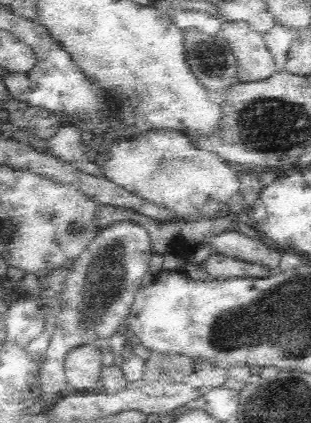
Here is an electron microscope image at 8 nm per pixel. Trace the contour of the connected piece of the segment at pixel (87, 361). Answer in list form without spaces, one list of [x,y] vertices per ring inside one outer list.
[[[94,344],[73,347],[64,360],[66,384],[70,391],[92,392],[100,382],[103,367],[102,353]]]

